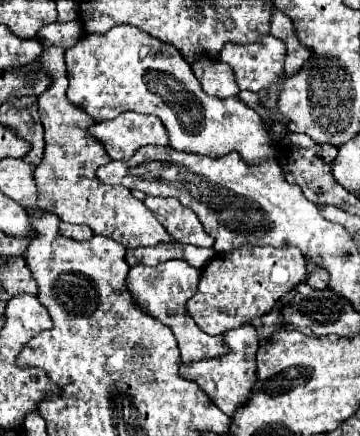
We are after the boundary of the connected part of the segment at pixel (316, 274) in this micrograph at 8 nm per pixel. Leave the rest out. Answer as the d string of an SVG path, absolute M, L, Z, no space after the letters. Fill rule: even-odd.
M313 267L309 273L307 273L307 285L311 285L313 289L325 289L327 283L329 283L329 275L325 269L321 267Z

